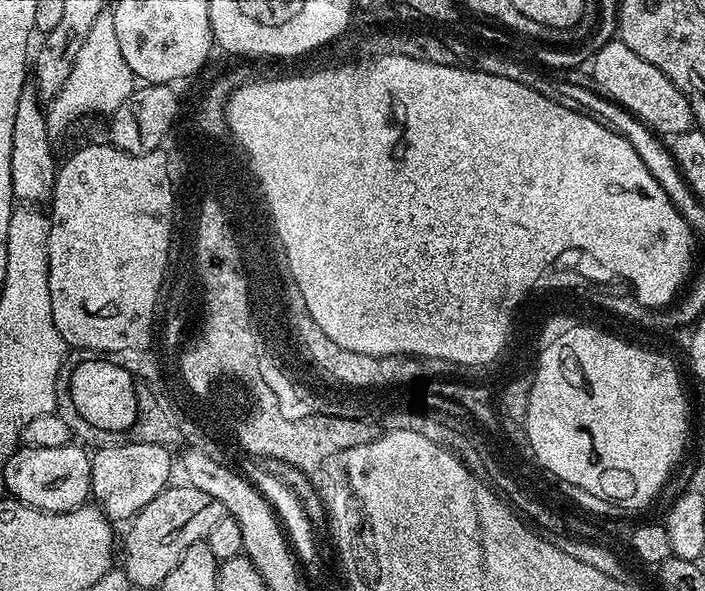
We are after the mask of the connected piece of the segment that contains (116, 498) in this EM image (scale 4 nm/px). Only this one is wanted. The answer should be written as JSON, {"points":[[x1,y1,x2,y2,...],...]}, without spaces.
{"points":[[134,441,124,444,108,444,95,453,91,453,92,490,91,499,95,501,101,512,109,521,131,521,136,513,146,506,146,502,154,502,158,494,169,487,172,476,172,456,162,444]]}

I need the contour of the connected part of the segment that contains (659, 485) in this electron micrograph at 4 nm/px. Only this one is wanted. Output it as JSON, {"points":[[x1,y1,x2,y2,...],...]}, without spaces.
{"points":[[580,328,575,334,560,336,560,340,552,345,552,348,548,348,548,352,544,352,544,364,540,364,536,376,536,388,532,388,532,408,528,408,528,432,532,432,532,444,536,444,536,453,539,454,540,460,544,460,544,464,548,464,548,468,552,468,552,472,560,472,557,481,576,480,576,484,584,484,584,488,592,488,592,492,600,492,600,496,612,496,612,501,621,509,644,508,652,499,656,500,661,495,678,465,685,459,684,447,688,444,688,400,684,397,684,388,680,382,682,382,682,372,672,372,672,364,668,364,668,360,660,360,660,356,648,356,648,352,636,352,636,348,628,344,616,344,614,337,602,336,600,332,591,332,589,328]]}

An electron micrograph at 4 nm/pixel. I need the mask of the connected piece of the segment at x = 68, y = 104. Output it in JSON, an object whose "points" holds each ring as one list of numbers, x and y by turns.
{"points":[[104,11,94,18,94,26,90,26,90,34,82,42,78,50,78,58,74,62,74,68,70,70,70,76,58,90,56,96,51,97,47,105,46,115,48,127,53,130,68,128,75,120,88,116,91,112,104,112,110,114,126,98,130,98,134,87,134,77,130,66,126,66,126,58,122,58,122,50,118,47,118,33,114,31,114,18,111,11]]}

